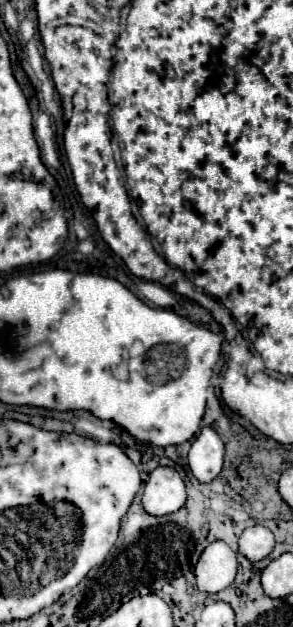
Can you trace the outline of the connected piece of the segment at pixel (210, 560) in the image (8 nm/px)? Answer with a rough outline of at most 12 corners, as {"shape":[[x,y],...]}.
{"shape":[[212,542],[194,570],[198,588],[216,594],[237,574],[237,553]]}

